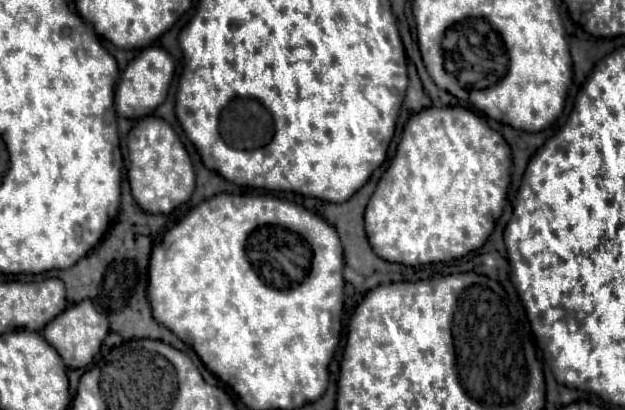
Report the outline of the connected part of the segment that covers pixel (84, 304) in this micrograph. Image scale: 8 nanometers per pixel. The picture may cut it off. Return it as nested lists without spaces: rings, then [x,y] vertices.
[[[82,300],[78,304],[72,304],[64,310],[64,314],[58,314],[48,326],[44,326],[42,336],[56,348],[56,352],[62,356],[64,364],[70,368],[84,368],[86,364],[92,362],[94,354],[100,350],[102,340],[108,334],[108,320],[96,312],[90,300]]]

